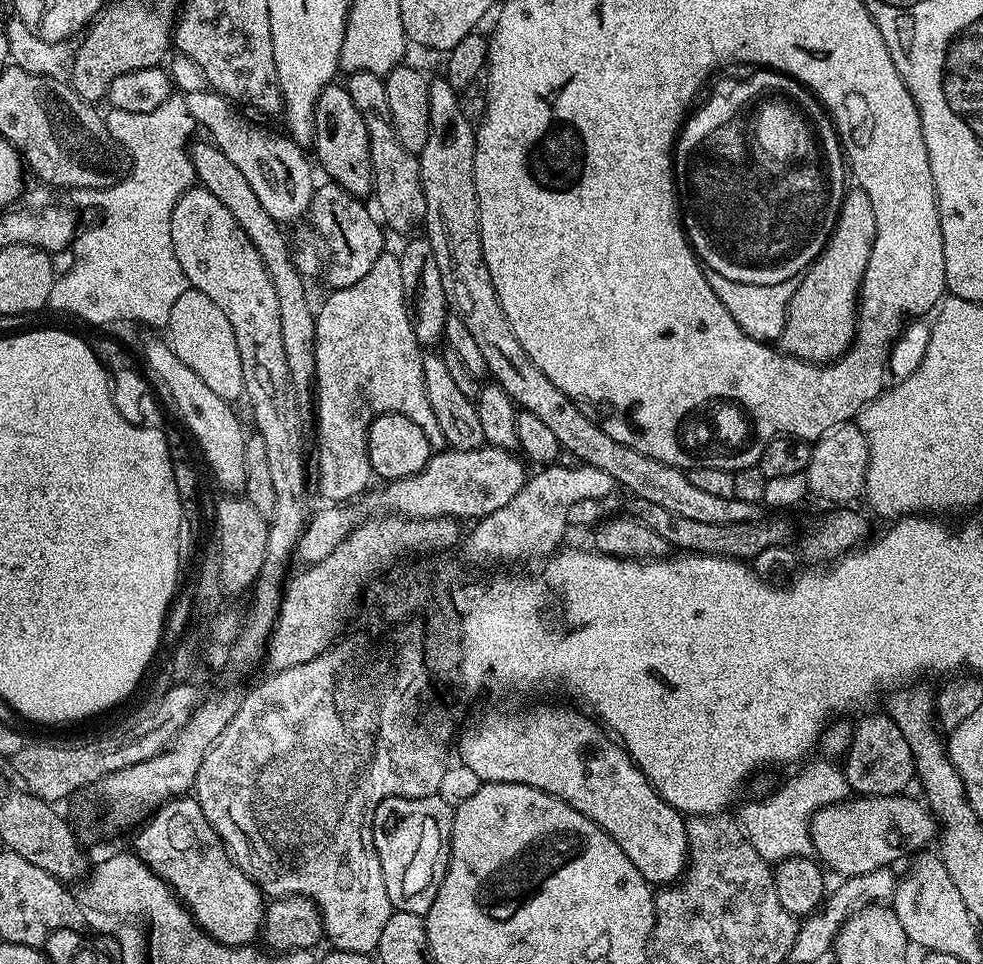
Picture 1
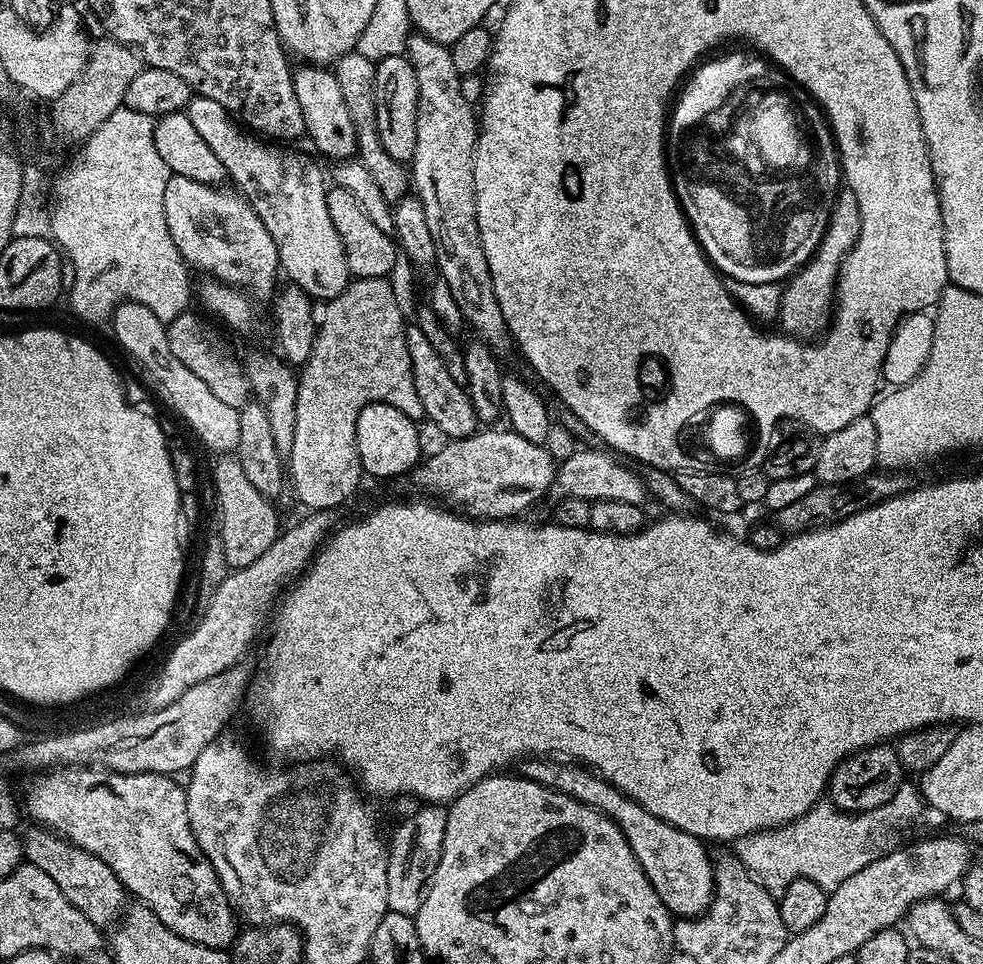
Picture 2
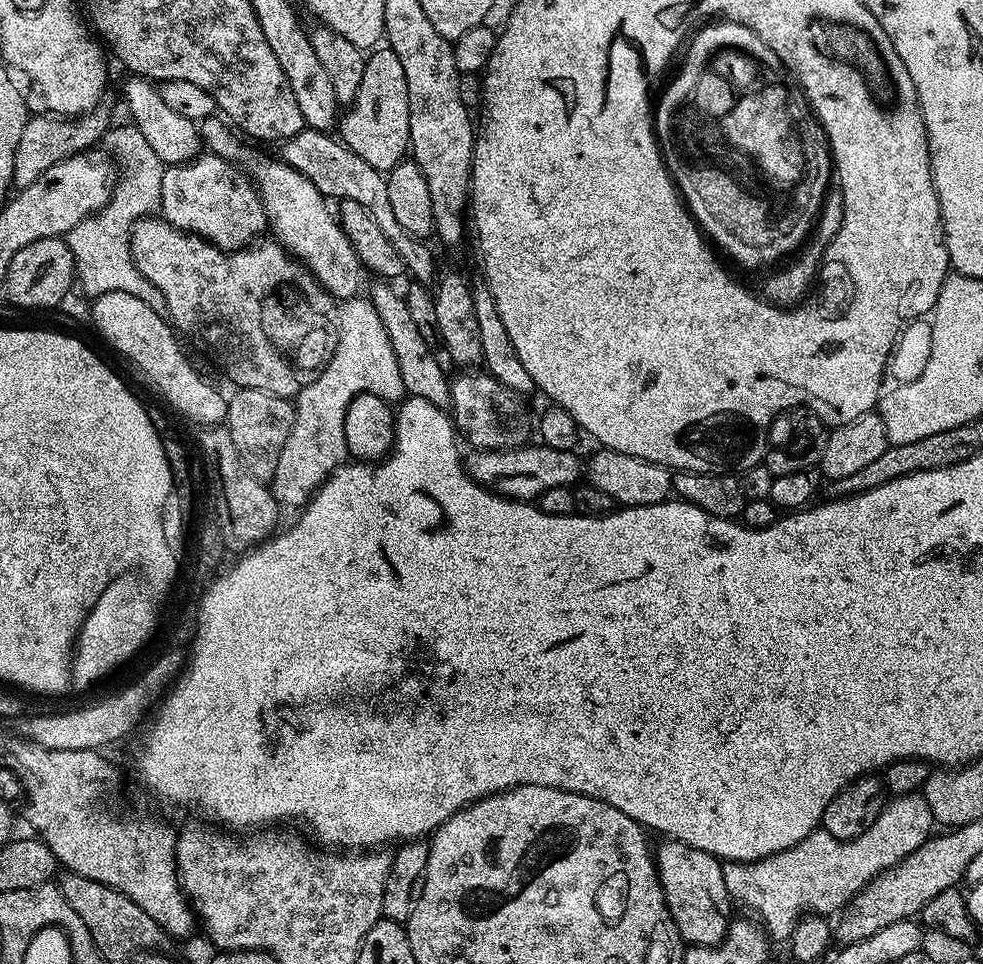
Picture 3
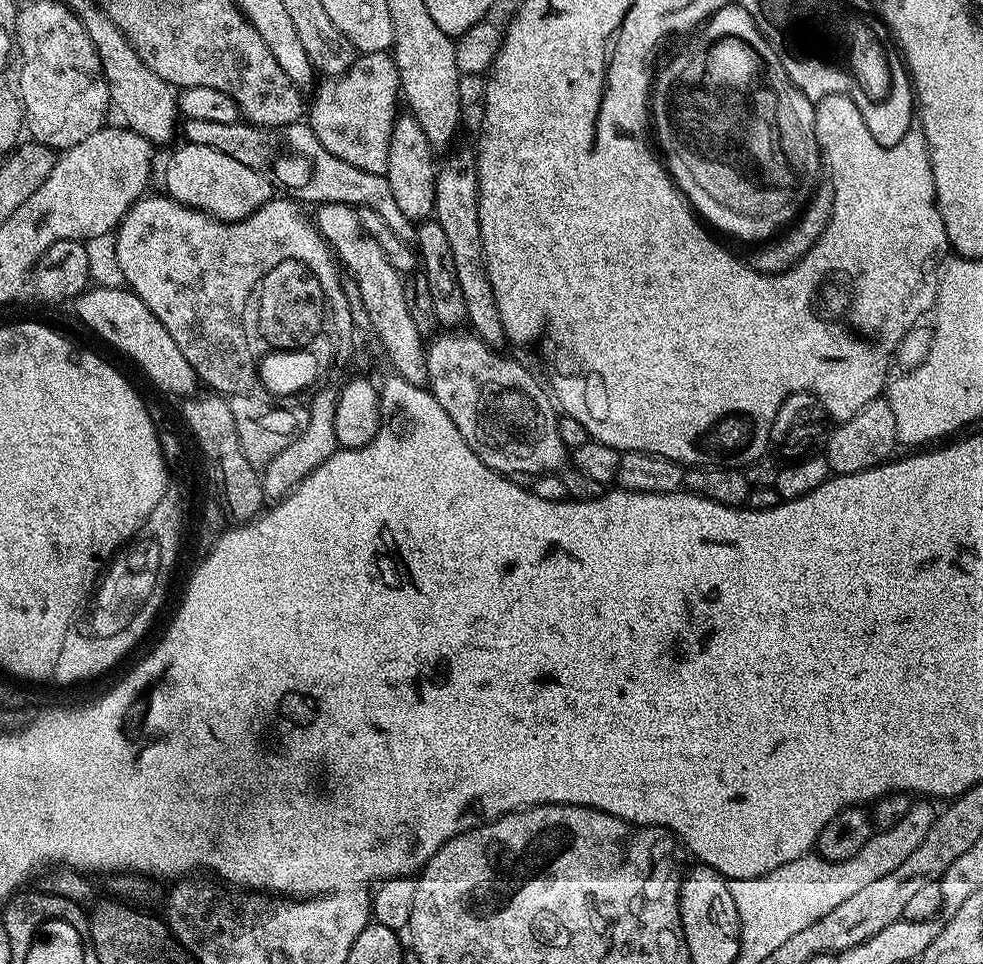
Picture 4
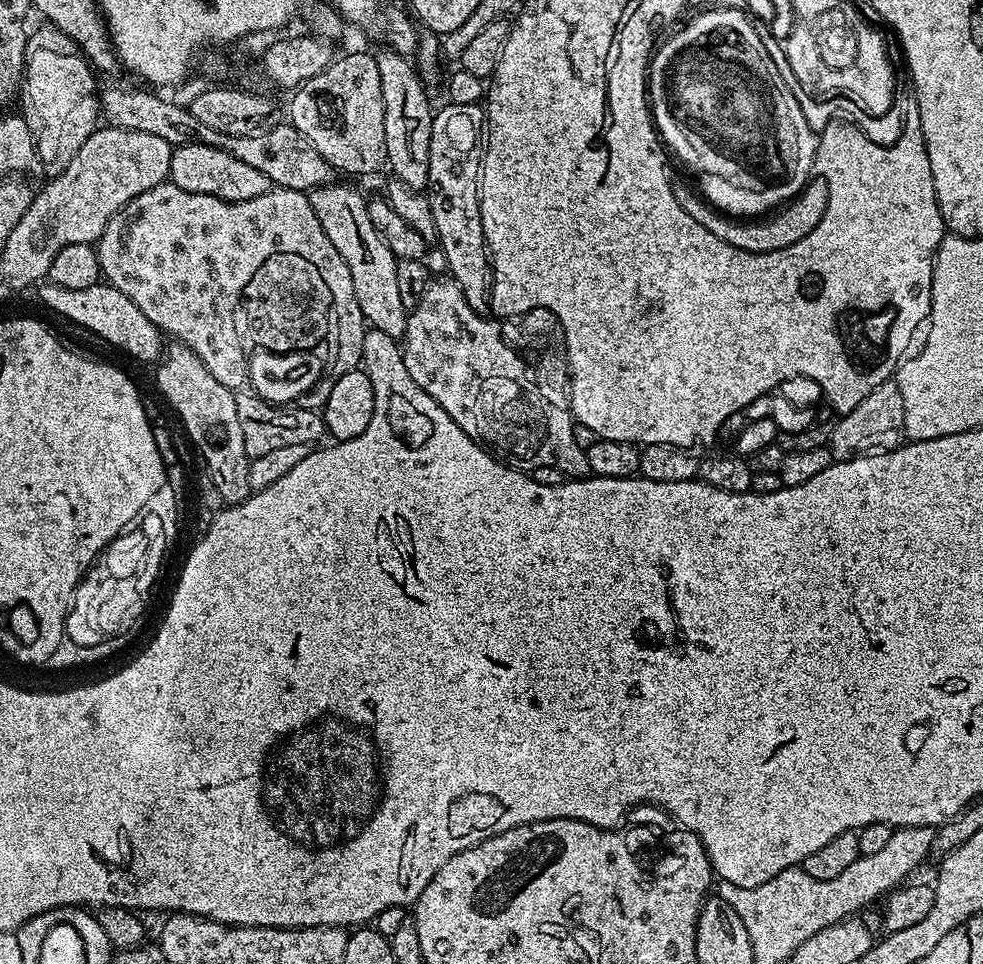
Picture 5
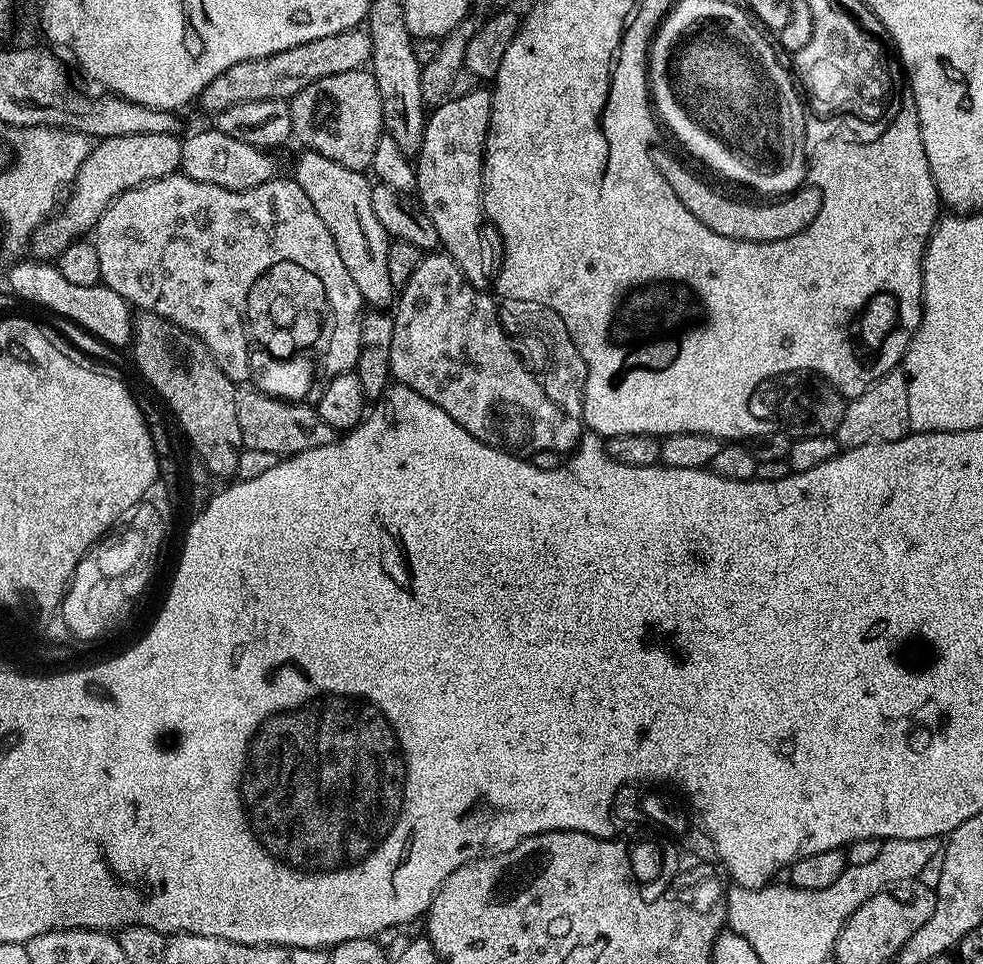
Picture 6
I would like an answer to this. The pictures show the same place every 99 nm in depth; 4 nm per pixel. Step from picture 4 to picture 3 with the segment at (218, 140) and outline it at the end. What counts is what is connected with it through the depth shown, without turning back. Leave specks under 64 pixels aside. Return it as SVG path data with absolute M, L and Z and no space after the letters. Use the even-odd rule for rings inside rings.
M307 126L298 134L294 134L294 138L283 141L281 148L284 149L278 153L279 159L305 175L325 198L332 200L334 198L333 201L336 202L342 200L358 202L358 206L367 210L370 218L378 222L378 227L382 229L382 234L386 234L394 250L398 250L398 255L402 257L404 263L405 273L409 277L412 275L411 279L415 283L435 285L438 275L436 256L427 248L429 245L425 241L414 238L414 234L409 234L398 223L394 209L390 206L390 198L386 195L385 173L374 170L370 162L358 158L358 154L354 154L354 150L350 150L335 135L319 132Z

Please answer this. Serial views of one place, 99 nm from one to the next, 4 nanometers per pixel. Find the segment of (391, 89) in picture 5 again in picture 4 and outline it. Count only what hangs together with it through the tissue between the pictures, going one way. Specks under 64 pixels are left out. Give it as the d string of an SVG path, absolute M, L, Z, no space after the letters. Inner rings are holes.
M411 114L399 115L390 138L390 158L386 173L390 191L398 202L398 207L406 218L413 222L427 220L436 210L436 170L437 161L432 161L433 145L426 138L425 131Z

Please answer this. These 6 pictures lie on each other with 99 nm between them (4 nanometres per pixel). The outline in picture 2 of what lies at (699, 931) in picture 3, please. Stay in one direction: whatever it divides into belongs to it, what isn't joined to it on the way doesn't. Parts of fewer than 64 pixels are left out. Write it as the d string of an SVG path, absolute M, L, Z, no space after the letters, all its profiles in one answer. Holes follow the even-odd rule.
M528 758L523 761L522 774L527 780L533 780L539 784L545 784L547 788L556 788L562 794L572 796L578 802L582 802L591 808L597 808L602 814L606 814L626 834L630 850L634 850L634 858L642 866L646 878L654 886L654 894L662 898L662 902L667 906L668 911L676 918L695 918L703 916L704 911L710 906L712 893L716 890L714 882L713 857L708 857L705 841L699 840L694 834L686 834L686 830L678 830L670 822L650 814L650 810L643 808L638 802L634 802L627 794L615 788L610 781L603 780L601 776L596 775L591 768L581 766L576 762L561 762L556 758Z

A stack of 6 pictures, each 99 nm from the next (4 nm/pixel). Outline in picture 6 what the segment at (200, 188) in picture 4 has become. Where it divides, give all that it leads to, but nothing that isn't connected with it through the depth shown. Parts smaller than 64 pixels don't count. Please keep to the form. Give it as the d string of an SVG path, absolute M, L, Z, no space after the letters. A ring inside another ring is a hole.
M215 130L196 132L193 136L183 137L179 171L198 182L210 182L226 190L250 190L277 179L276 160L272 156L275 155L263 148L255 148L246 142L238 142L238 138L230 138L230 134Z

